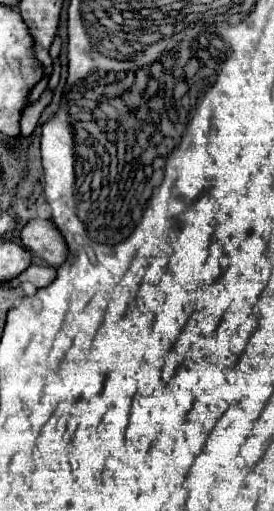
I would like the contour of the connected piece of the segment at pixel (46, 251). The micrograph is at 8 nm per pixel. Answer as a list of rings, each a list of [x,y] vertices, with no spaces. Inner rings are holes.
[[[30,220],[22,228],[22,244],[40,260],[58,268],[68,254],[68,246],[52,220]]]

